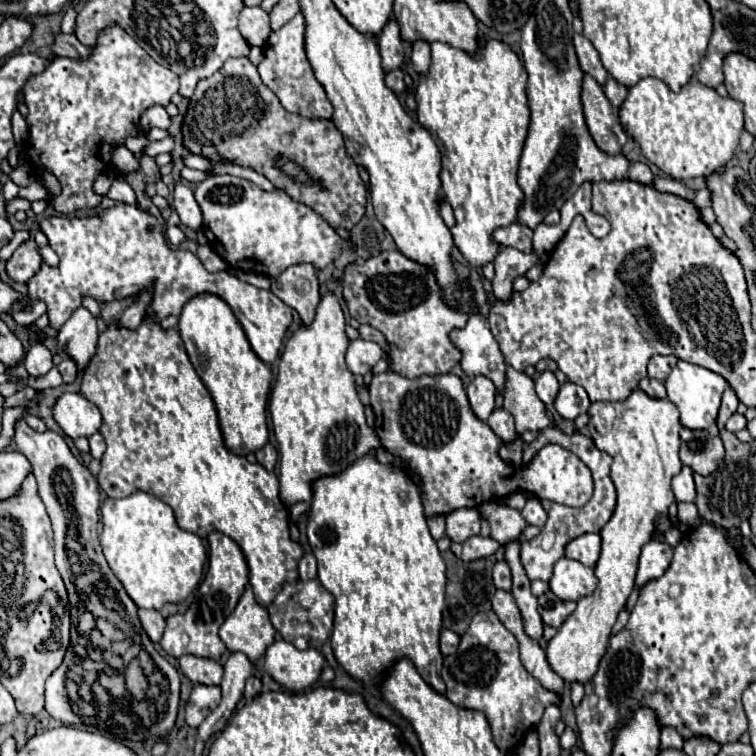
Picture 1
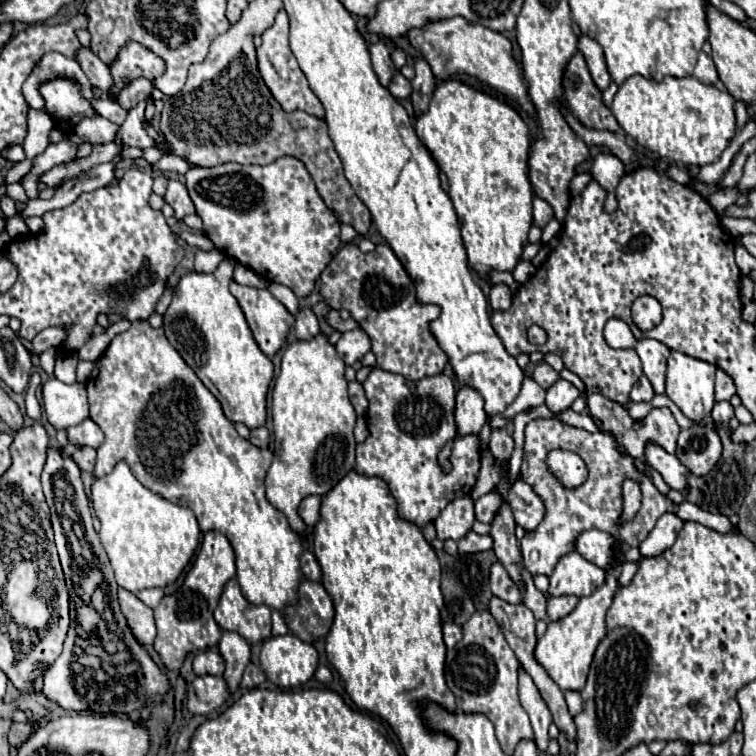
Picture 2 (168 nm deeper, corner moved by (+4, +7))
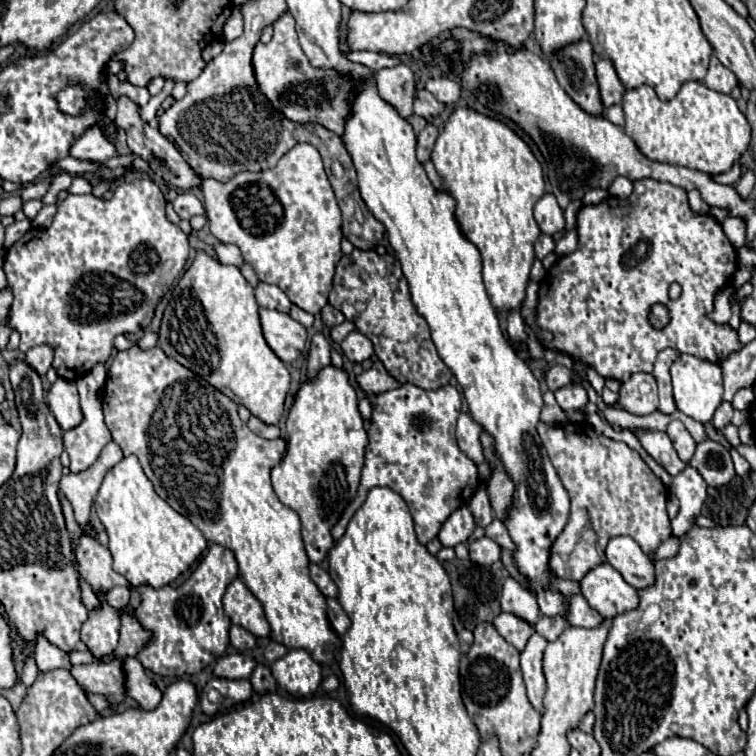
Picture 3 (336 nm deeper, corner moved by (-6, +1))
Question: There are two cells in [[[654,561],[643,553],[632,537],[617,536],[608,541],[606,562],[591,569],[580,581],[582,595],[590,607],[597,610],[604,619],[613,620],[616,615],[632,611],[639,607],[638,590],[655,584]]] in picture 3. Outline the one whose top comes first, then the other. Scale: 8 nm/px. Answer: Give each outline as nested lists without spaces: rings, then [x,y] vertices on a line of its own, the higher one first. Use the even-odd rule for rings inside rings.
[[[617,536],[608,541],[606,563],[610,563],[623,579],[637,590],[655,584],[654,561],[643,553],[632,537]]]
[[[602,563],[591,569],[580,581],[582,595],[590,607],[604,619],[613,620],[616,615],[639,607],[638,590],[629,585],[610,563]]]

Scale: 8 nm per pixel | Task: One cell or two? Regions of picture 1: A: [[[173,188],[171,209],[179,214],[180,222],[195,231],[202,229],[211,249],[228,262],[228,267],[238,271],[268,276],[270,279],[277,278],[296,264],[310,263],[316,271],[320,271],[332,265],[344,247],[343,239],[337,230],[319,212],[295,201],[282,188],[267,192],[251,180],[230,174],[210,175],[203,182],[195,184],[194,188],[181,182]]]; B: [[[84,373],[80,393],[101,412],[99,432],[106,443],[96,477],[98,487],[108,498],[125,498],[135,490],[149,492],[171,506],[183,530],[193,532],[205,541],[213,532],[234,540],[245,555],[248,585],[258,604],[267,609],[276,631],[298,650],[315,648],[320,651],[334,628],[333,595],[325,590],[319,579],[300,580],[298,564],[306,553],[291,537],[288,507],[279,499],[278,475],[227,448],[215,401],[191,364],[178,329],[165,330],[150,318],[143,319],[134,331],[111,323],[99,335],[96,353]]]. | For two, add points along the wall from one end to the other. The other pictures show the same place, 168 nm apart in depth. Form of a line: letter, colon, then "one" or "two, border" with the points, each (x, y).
A: two, border (193, 188), (193, 196), (201, 212), (202, 228)
B: two, border (299, 578), (294, 583), (287, 582), (278, 591), (267, 608)

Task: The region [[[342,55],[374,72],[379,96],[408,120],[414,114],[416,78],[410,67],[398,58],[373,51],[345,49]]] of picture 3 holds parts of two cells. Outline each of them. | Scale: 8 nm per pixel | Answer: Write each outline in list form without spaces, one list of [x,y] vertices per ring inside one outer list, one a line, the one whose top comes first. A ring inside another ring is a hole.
[[[345,49],[342,51],[342,55],[355,63],[360,65],[365,65],[372,72],[379,71],[379,69],[384,67],[393,67],[395,65],[400,65],[402,61],[398,56],[390,56],[381,53],[375,53],[373,51],[359,51],[359,50],[349,50]]]
[[[401,63],[393,67],[381,68],[379,71],[374,72],[374,76],[379,96],[395,108],[403,119],[408,120],[414,114],[414,99],[417,90],[416,78],[414,78],[412,69],[407,64]]]

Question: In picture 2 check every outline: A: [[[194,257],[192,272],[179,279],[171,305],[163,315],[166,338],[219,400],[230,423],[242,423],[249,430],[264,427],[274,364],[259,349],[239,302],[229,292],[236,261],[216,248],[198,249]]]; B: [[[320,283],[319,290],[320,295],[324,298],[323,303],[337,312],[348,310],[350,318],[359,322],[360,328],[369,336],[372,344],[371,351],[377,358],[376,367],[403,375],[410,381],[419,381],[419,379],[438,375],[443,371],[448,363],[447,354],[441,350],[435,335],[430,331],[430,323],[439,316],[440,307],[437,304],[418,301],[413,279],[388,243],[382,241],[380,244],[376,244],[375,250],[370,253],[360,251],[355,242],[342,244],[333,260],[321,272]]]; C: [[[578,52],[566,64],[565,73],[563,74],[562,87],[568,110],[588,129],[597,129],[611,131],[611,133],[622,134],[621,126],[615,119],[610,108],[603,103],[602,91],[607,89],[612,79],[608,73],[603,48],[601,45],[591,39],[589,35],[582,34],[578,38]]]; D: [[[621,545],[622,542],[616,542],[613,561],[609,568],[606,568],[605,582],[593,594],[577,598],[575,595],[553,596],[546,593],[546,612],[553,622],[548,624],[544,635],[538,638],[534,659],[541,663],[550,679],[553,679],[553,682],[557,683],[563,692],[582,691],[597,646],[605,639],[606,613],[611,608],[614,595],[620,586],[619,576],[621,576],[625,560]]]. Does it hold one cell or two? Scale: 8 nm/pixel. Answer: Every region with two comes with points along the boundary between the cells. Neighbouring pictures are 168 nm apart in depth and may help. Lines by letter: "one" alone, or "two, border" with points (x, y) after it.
A: two, border (226, 256), (212, 272), (192, 272)
B: one
C: two, border (578, 52), (582, 54), (594, 84), (601, 91)
D: two, border (579, 598), (575, 606), (565, 616), (553, 622)

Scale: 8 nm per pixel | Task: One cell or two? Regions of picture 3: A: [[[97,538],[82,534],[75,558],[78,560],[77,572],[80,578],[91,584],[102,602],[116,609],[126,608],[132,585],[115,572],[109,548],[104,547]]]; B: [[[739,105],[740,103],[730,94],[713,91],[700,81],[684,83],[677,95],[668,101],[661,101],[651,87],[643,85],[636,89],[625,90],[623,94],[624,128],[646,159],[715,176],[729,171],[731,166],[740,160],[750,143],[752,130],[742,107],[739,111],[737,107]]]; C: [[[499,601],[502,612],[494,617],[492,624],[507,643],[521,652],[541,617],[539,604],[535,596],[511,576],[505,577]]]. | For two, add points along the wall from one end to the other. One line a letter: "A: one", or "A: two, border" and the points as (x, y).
A: two, border (130, 589), (126, 585), (115, 585), (100, 590), (97, 593)
B: one
C: two, border (502, 612), (513, 613), (533, 626)

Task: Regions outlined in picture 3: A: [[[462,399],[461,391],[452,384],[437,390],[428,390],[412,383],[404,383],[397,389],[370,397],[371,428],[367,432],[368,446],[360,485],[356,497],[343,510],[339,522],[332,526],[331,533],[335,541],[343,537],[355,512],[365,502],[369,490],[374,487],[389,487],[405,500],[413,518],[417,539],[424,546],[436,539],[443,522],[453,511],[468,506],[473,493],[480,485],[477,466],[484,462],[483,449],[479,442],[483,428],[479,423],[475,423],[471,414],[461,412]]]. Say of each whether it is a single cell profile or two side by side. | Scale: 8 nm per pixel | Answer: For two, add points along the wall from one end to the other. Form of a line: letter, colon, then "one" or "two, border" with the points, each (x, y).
A: two, border (461, 412), (455, 421), (455, 439), (458, 448), (476, 466)

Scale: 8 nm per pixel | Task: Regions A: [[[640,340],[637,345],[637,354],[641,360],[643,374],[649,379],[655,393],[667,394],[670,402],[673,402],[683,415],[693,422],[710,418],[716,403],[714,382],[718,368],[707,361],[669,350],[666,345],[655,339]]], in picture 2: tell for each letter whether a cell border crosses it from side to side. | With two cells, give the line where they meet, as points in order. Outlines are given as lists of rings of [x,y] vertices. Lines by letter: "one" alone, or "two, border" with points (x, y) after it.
A: two, border (670, 350), (665, 362), (666, 393)

